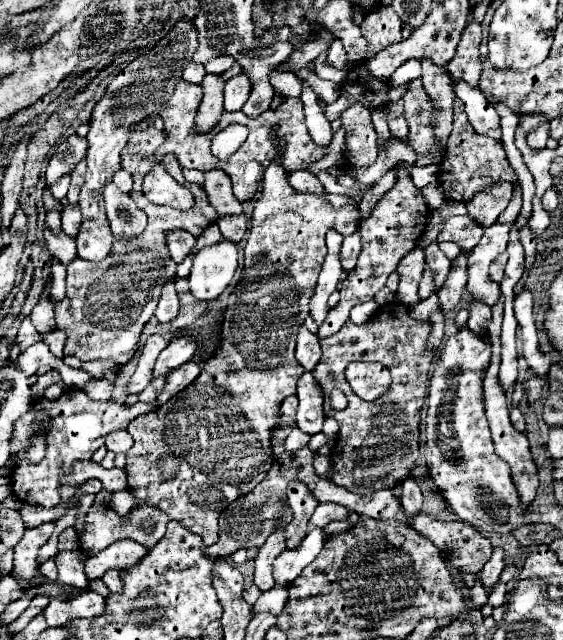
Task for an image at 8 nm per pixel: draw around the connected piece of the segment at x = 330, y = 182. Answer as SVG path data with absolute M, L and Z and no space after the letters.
M319 172L317 178L319 178L319 182L327 188L327 192L329 193L338 195L357 195L360 193L355 188L346 188L341 186L341 184L338 183L337 178L331 176L329 172Z

